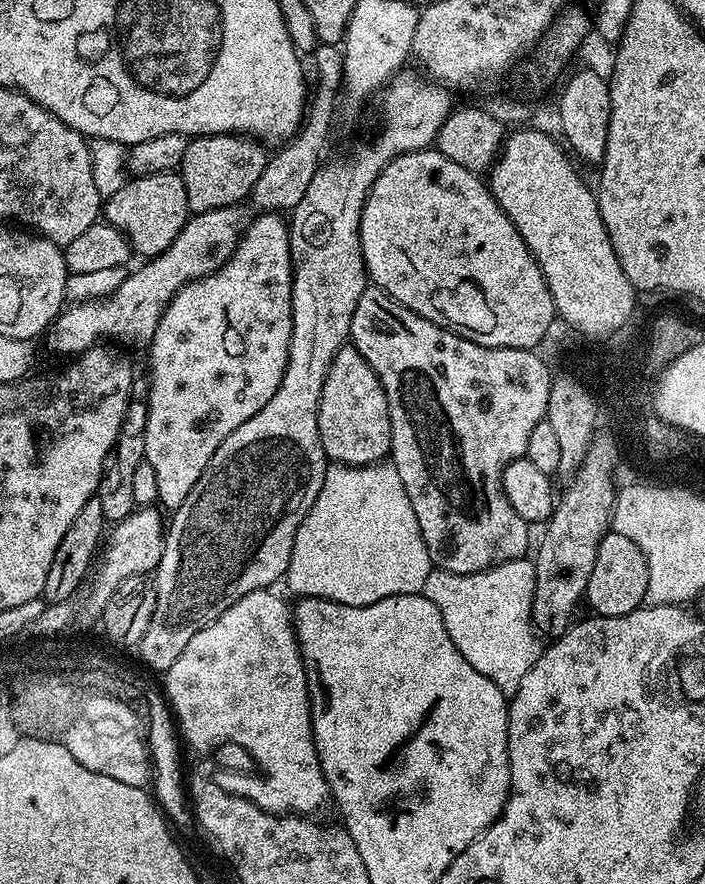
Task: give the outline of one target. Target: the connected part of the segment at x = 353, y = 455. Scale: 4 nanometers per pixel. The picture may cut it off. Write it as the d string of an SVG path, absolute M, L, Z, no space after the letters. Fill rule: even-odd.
M345 346L334 354L334 362L326 374L326 382L322 386L322 398L318 402L318 434L322 438L324 452L329 461L349 466L379 464L392 451L392 431L390 430L390 410L386 402L386 394L378 374L358 354L358 350Z

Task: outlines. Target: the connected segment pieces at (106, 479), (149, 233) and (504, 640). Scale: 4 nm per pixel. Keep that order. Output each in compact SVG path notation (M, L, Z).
M136 378L132 381L132 395L126 406L126 414L122 418L122 426L118 426L118 438L114 438L114 446L104 463L104 472L100 475L100 485L96 488L95 499L102 505L105 521L125 520L138 505L134 498L134 474L138 466L146 461L146 418L148 417L148 381Z
M179 171L146 174L125 179L122 190L107 197L102 204L102 216L123 232L132 242L133 253L151 258L162 254L178 238L182 226L189 218L186 190Z
M521 558L474 574L454 574L436 568L424 583L422 595L438 606L442 622L446 622L446 634L450 634L458 654L478 674L486 674L509 698L515 696L522 678L530 674L530 666L538 662L542 651L541 637L532 626L535 577L535 563Z

